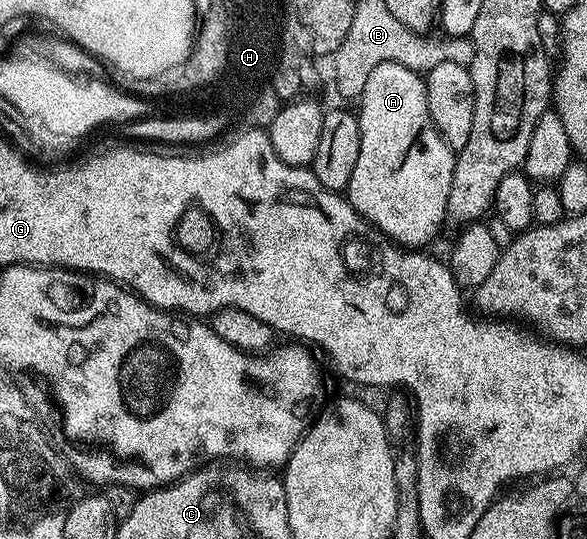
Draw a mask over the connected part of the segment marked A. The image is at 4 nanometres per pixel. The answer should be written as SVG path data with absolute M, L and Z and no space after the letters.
M396 62L378 63L365 81L365 89L358 96L360 118L360 150L354 175L346 190L348 201L358 216L373 229L380 230L389 241L416 251L436 237L440 224L448 217L450 183L454 179L456 153L432 126L425 78Z

